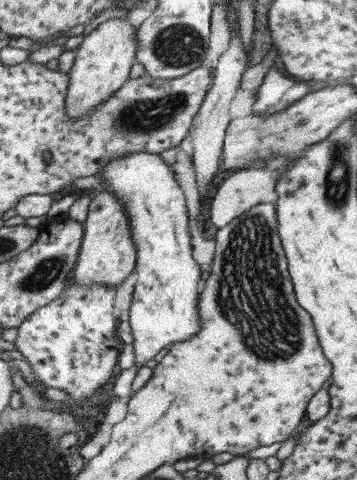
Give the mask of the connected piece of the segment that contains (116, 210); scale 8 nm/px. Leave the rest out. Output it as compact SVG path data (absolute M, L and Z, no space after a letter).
M100 190L91 200L83 225L84 236L71 276L77 280L78 284L84 286L91 286L91 284L120 286L135 270L136 247L131 241L129 218L117 196L113 192Z

